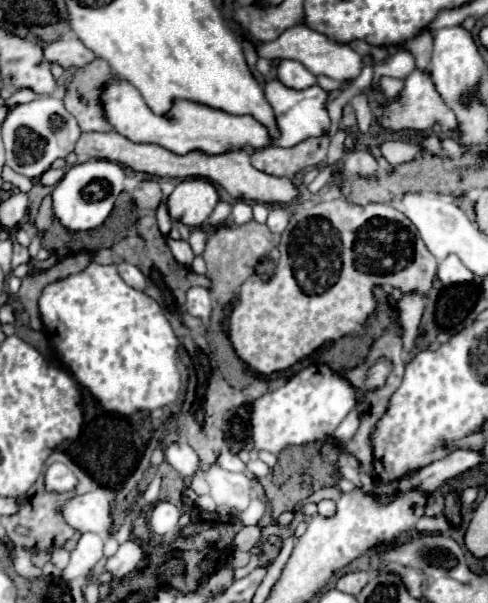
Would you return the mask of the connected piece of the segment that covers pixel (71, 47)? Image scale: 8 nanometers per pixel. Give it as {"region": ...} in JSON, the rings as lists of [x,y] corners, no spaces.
{"region":[[[68,38],[68,40],[58,40],[52,42],[44,48],[44,58],[48,62],[60,62],[64,68],[68,66],[78,66],[84,68],[88,66],[88,62],[94,62],[98,56],[88,50],[78,38]]]}

